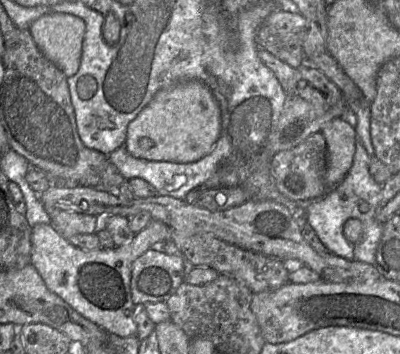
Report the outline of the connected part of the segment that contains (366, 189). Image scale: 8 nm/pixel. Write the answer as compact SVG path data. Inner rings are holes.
M356 134L356 151L352 166L345 178L319 201L307 207L307 223L313 228L323 245L333 254L349 261L375 264L375 253L383 232L383 224L376 219L376 208L381 201L382 184L374 180L369 172L370 156ZM349 218L358 219L363 226L363 235L359 242L350 243L343 234L344 223Z

